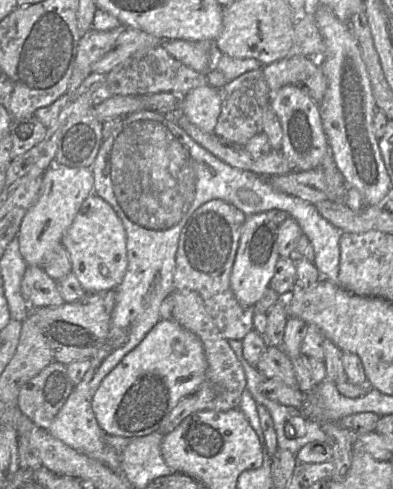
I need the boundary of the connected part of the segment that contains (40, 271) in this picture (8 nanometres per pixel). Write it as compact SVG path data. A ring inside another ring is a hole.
M27 265L21 281L21 292L32 309L56 307L65 303L57 281L49 277L41 266Z

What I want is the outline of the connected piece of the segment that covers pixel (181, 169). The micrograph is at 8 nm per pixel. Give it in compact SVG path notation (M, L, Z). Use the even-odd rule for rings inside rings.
M140 110L124 117L102 141L91 166L93 174L92 193L107 202L119 216L126 232L127 269L122 282L114 289L115 306L111 314L108 337L101 349L90 359L90 367L80 383L74 386L67 401L53 419L47 431L76 451L94 459L110 470L120 473L121 456L109 446L92 409L92 398L102 380L114 369L123 357L133 350L161 319L161 303L175 290L174 270L176 252L181 230L193 212L212 200L223 200L245 215L271 210L282 210L295 219L303 235L307 236L314 249L314 265L323 278L338 284L340 262L340 236L342 231L324 219L316 207L296 196L275 191L261 176L232 167L221 161L193 140L177 124L168 121L162 114Z

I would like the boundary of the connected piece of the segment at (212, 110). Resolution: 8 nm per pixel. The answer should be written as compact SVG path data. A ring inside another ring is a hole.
M209 84L190 90L183 96L182 113L195 126L213 133L221 111L218 89Z

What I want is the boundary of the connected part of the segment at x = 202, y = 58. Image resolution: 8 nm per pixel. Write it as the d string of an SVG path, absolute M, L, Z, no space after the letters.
M163 40L164 49L185 66L199 73L209 71L210 46L214 42L208 40Z

